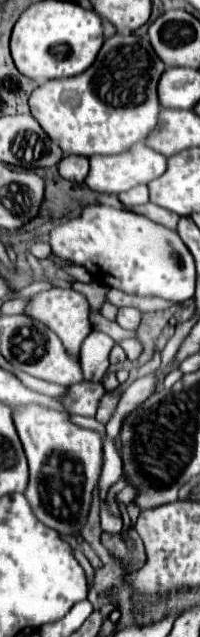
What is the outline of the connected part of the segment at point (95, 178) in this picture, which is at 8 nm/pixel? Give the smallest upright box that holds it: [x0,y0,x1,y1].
[84,143,166,195]

